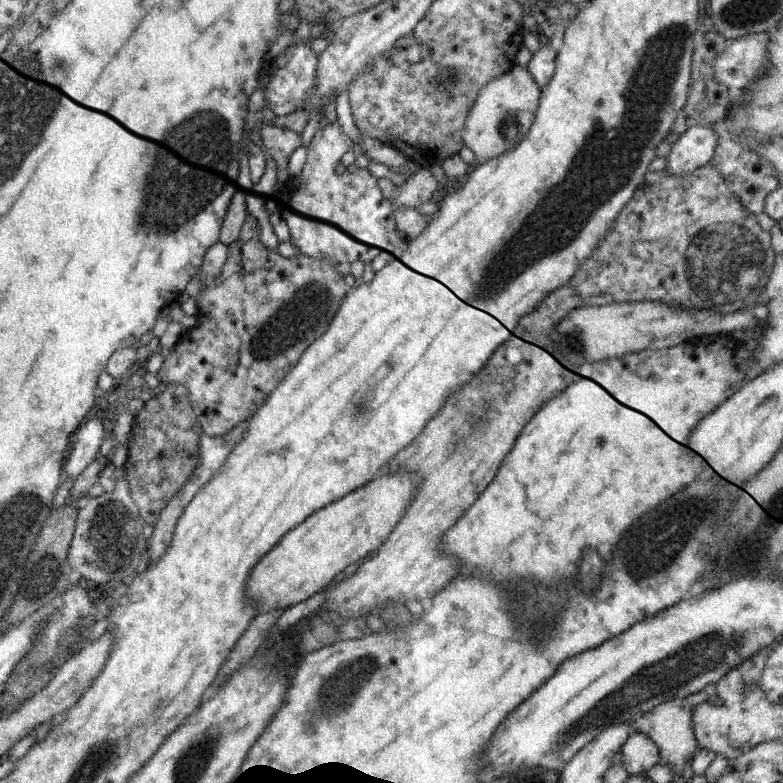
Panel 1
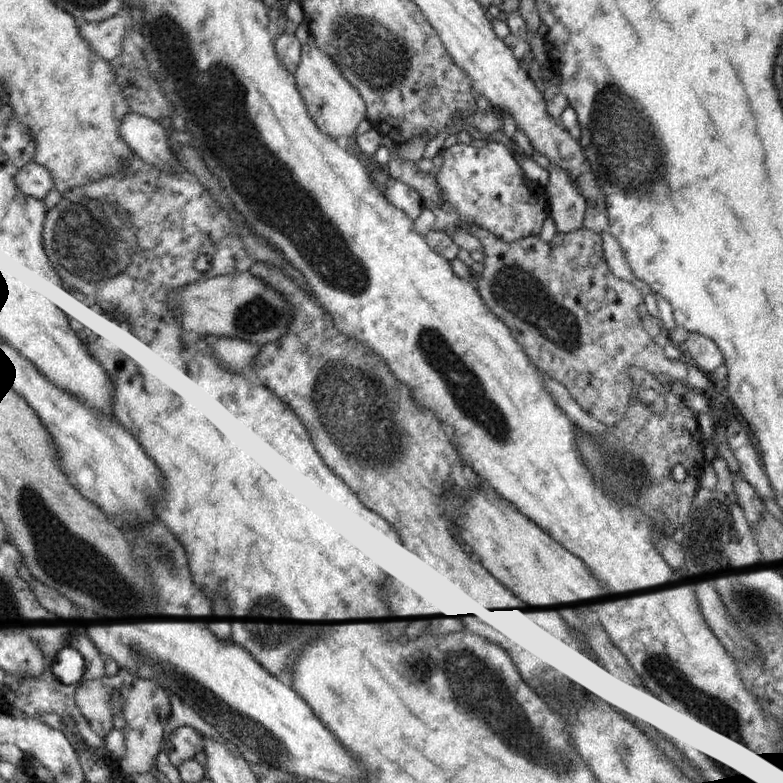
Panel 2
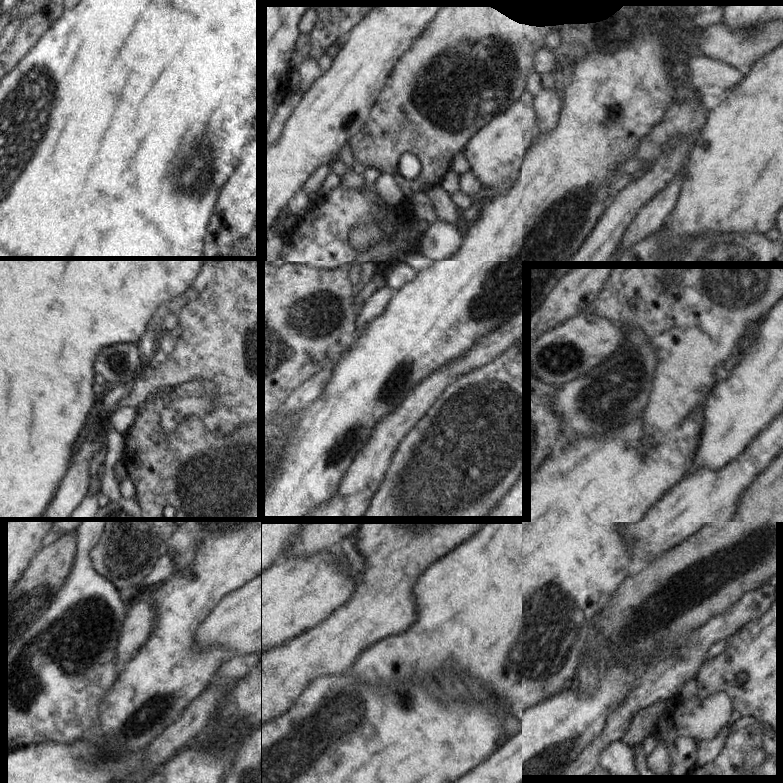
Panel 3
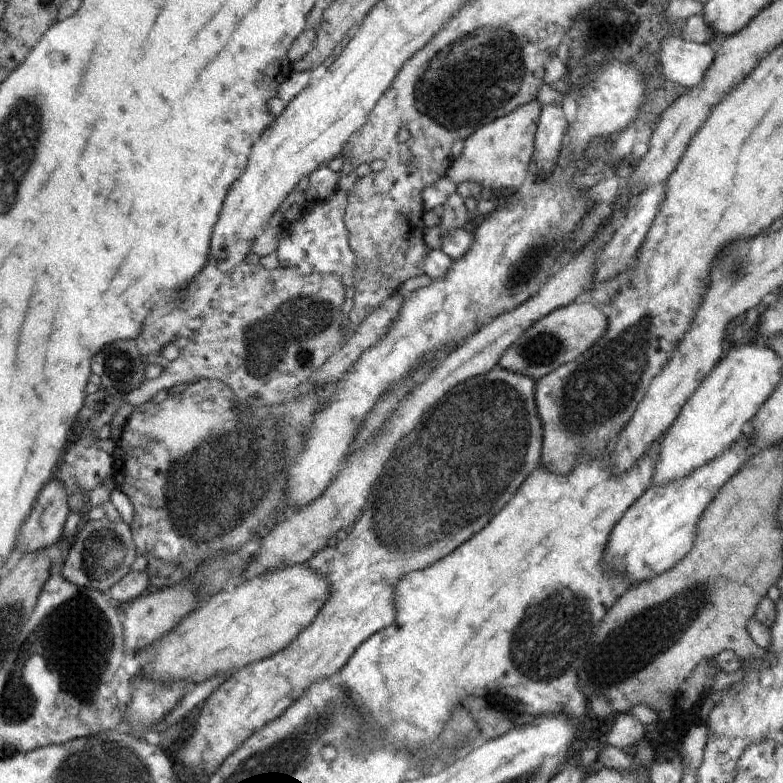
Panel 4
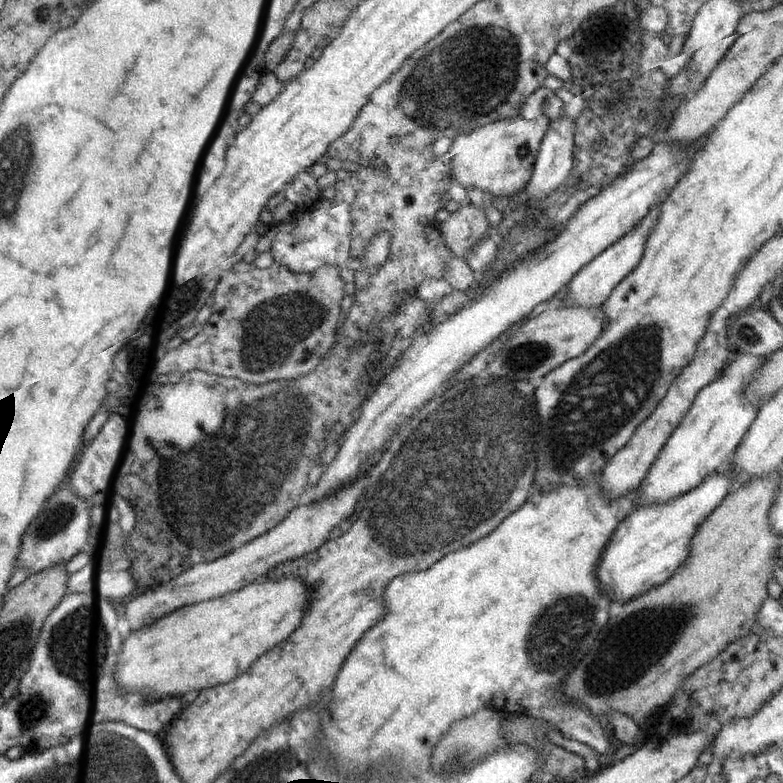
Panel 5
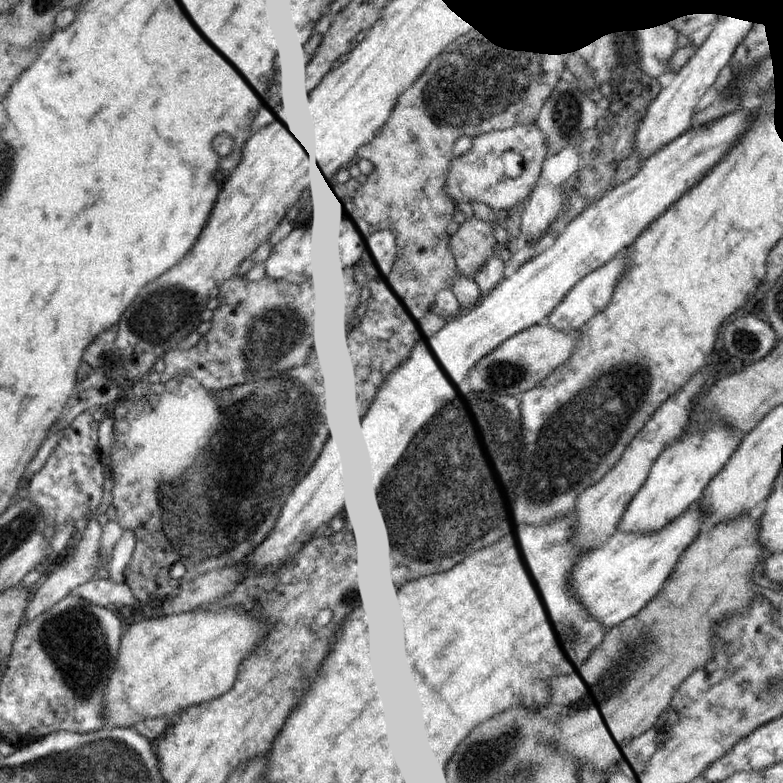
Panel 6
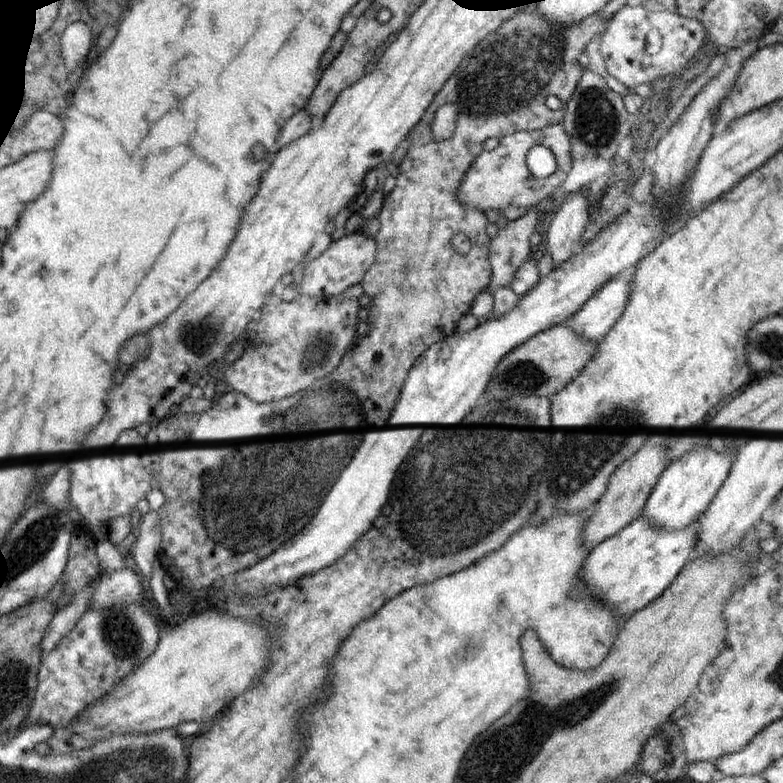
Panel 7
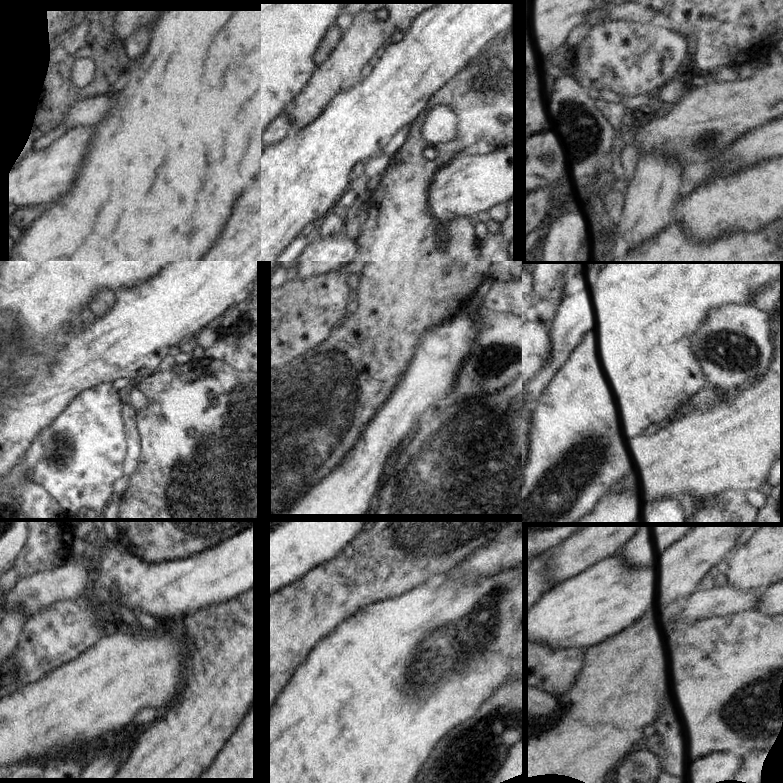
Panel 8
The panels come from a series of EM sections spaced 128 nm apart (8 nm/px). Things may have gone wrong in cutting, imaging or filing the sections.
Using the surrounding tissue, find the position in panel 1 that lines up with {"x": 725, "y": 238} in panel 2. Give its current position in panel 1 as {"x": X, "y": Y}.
{"x": 103, "y": 250}

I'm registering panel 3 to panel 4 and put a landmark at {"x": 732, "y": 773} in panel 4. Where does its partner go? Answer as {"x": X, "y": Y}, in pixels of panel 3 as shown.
{"x": 721, "y": 756}

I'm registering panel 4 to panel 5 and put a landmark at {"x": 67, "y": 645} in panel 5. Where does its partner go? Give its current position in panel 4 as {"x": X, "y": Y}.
{"x": 44, "y": 646}

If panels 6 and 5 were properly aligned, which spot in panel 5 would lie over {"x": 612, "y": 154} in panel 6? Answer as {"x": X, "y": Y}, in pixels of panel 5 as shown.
{"x": 615, "y": 148}

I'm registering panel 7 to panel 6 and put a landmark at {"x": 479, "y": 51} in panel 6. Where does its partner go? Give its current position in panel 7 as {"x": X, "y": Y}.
{"x": 504, "y": 48}

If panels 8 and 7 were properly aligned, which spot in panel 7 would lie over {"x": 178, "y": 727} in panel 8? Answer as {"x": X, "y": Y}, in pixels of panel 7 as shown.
{"x": 219, "y": 737}

